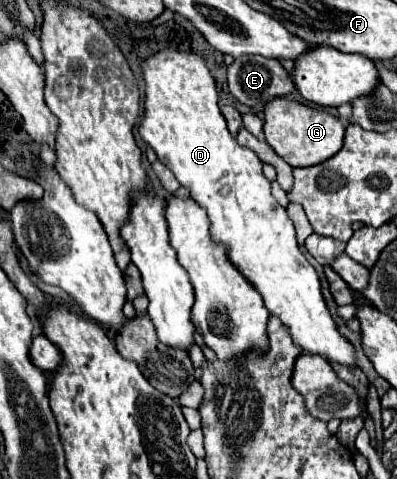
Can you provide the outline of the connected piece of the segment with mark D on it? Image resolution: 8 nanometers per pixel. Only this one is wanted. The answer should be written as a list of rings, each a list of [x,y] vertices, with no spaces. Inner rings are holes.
[[[161,50],[151,54],[141,64],[145,80],[145,114],[139,124],[141,138],[155,150],[157,158],[175,174],[181,186],[189,188],[191,198],[207,210],[211,220],[211,236],[215,242],[221,242],[229,248],[231,262],[245,274],[245,278],[255,286],[263,296],[267,310],[273,316],[279,316],[283,324],[291,330],[293,342],[305,352],[321,354],[327,360],[339,362],[343,366],[355,364],[353,346],[337,332],[335,322],[323,302],[321,284],[315,268],[301,254],[295,238],[293,222],[289,220],[285,208],[281,208],[271,196],[271,182],[261,172],[261,160],[257,154],[239,146],[237,140],[229,134],[225,118],[217,104],[215,80],[199,54],[181,52],[181,50]]]

